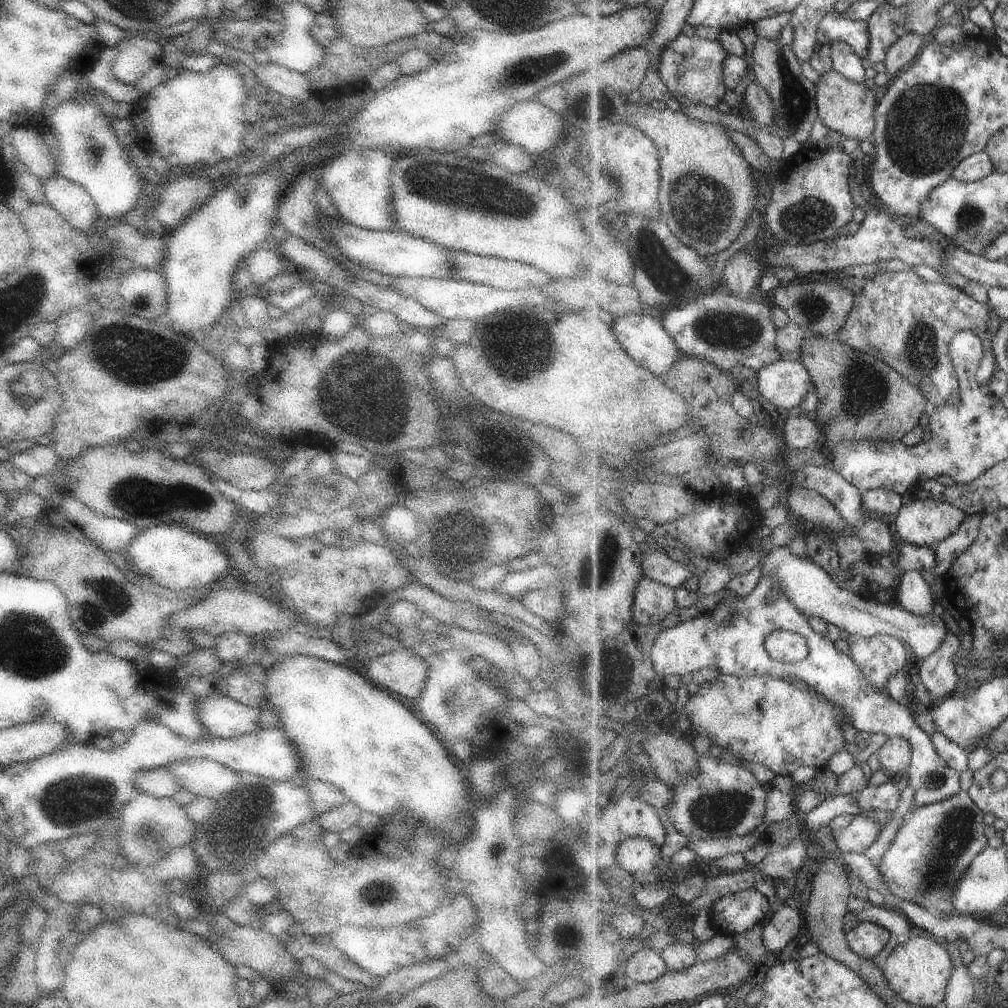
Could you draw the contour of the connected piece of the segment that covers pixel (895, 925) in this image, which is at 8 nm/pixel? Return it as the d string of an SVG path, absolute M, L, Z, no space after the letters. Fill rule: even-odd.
M863 903L860 905L856 904L852 911L857 916L859 922L871 921L872 923L880 924L894 935L909 934L913 927L906 914L898 909L886 906L880 908L880 906Z

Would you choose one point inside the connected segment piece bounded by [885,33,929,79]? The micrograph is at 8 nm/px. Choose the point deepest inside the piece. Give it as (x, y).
(906, 51)

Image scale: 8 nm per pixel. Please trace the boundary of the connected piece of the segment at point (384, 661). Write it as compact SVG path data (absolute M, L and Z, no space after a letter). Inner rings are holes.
M405 646L370 660L368 676L371 683L391 691L399 699L412 700L415 707L429 678L428 662Z

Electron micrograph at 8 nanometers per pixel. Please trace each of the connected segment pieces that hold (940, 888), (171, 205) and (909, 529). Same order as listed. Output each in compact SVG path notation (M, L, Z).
M969 792L912 811L902 824L878 869L895 892L941 916L956 915L957 888L990 844L986 839L986 812Z
M181 175L168 183L168 187L159 196L156 213L166 231L183 224L195 209L203 206L215 192L214 180L206 176Z
M923 495L912 498L904 504L898 514L896 527L904 544L913 543L937 548L941 543L944 543L944 540L954 535L968 518L967 514L954 504Z

